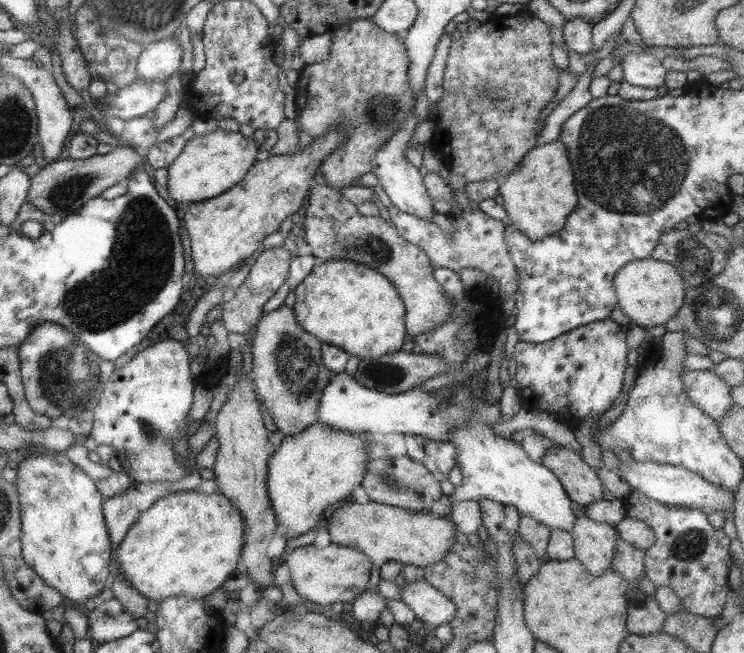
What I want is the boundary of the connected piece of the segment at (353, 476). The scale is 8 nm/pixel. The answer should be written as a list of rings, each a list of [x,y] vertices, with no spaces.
[[[318,422],[301,434],[283,437],[268,462],[268,497],[278,525],[286,526],[288,539],[310,532],[325,508],[340,501],[348,501],[351,492],[360,485],[366,471],[368,440],[362,434],[336,430]]]

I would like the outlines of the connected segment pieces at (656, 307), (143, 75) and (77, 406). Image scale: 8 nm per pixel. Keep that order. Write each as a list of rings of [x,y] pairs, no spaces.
[[[651,256],[622,266],[616,272],[613,286],[618,299],[617,306],[631,322],[636,322],[646,328],[665,324],[672,316],[675,316],[688,290],[688,285],[672,264],[654,260]]]
[[[174,37],[148,43],[138,57],[138,80],[167,82],[168,78],[179,73],[181,64],[182,47]]]
[[[56,322],[36,326],[20,343],[18,352],[25,398],[34,412],[50,419],[60,416],[72,419],[85,410],[93,409],[115,371],[112,362],[100,360],[97,353],[90,350],[76,334]]]

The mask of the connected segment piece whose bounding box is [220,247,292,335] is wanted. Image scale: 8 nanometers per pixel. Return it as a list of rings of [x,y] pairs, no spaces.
[[[282,247],[261,249],[251,261],[251,269],[245,282],[231,296],[220,304],[222,307],[222,322],[228,332],[248,334],[254,332],[262,318],[264,304],[284,285],[288,279],[291,265],[289,251]]]

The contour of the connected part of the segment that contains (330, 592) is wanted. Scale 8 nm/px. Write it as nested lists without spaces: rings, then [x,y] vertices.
[[[331,543],[324,548],[306,545],[285,555],[284,561],[290,570],[291,582],[304,600],[331,607],[348,602],[353,603],[360,594],[370,589],[371,560],[356,547]]]

